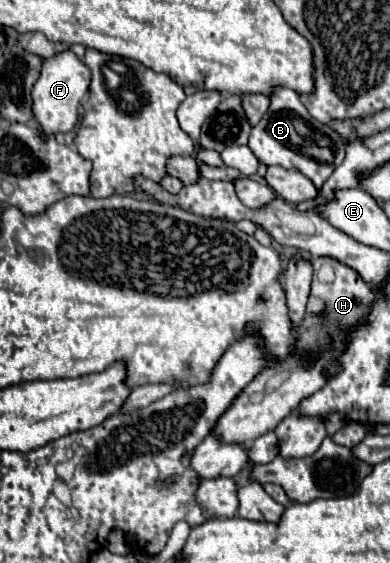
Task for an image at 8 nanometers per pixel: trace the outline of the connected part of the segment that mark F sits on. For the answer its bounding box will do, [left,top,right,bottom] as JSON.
[31,50,91,138]

